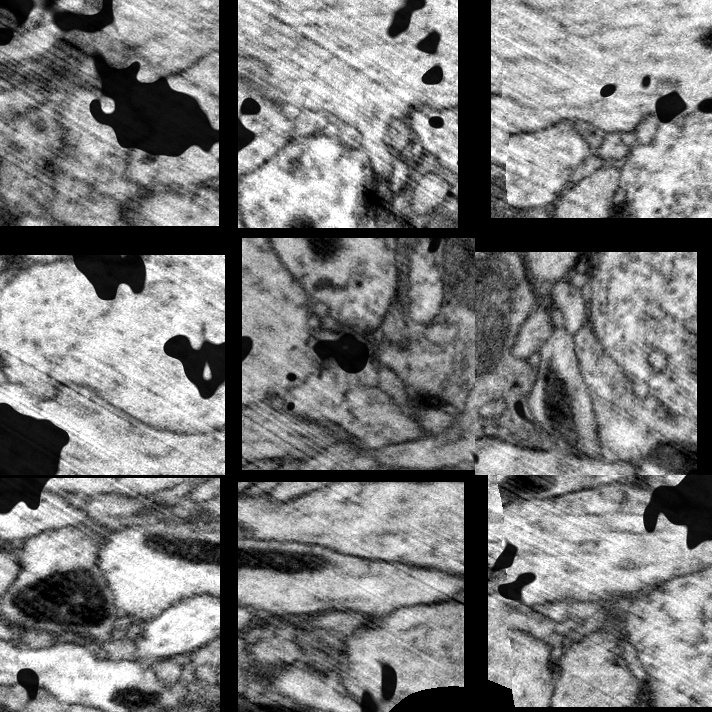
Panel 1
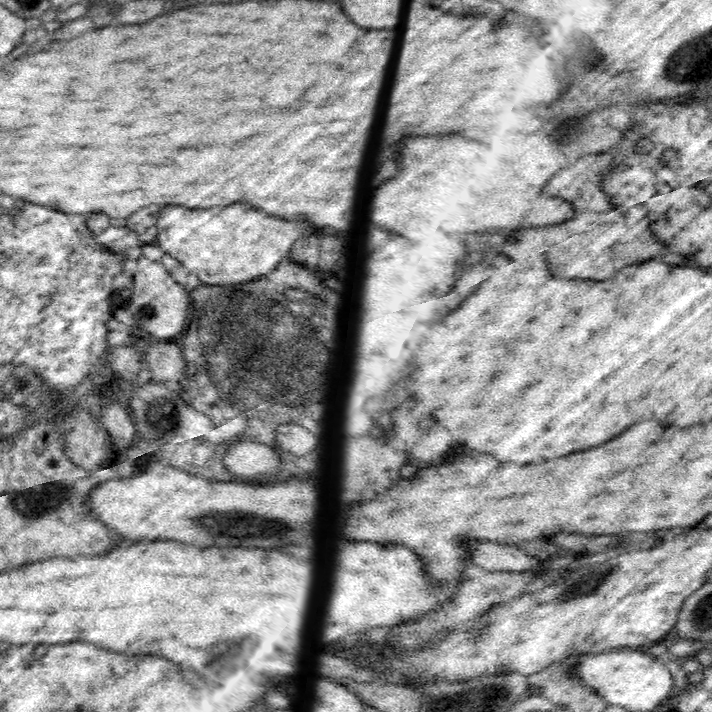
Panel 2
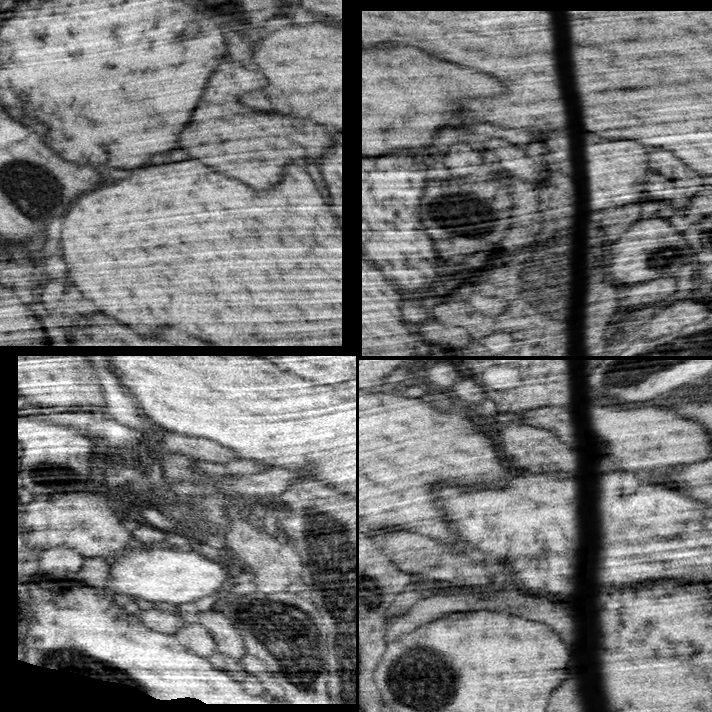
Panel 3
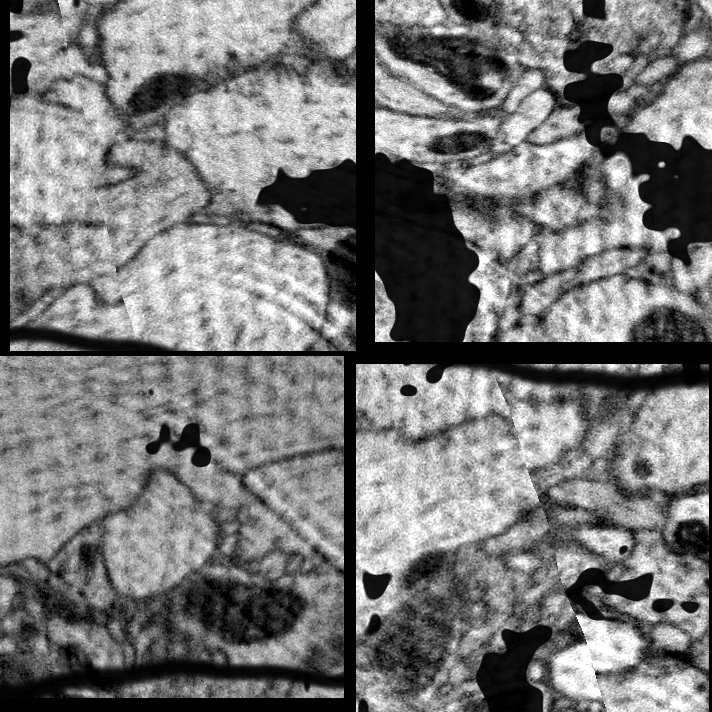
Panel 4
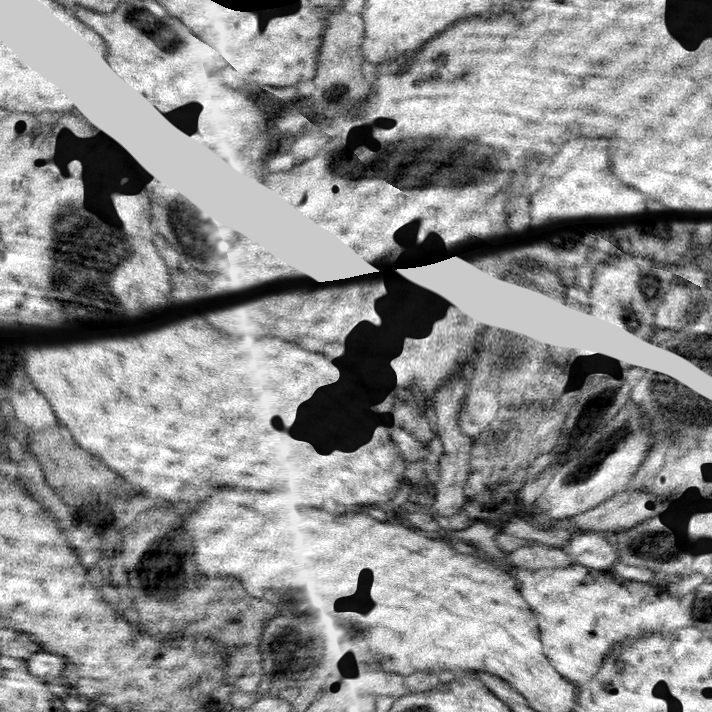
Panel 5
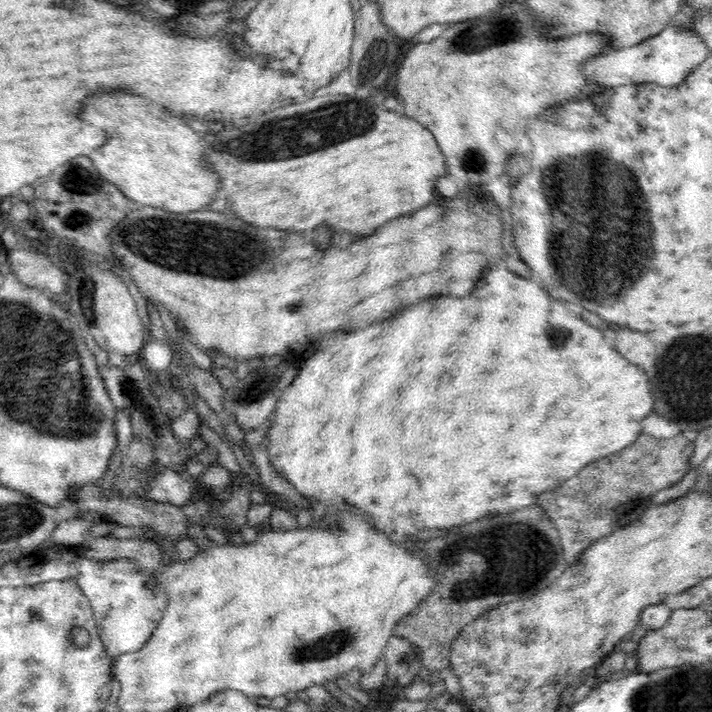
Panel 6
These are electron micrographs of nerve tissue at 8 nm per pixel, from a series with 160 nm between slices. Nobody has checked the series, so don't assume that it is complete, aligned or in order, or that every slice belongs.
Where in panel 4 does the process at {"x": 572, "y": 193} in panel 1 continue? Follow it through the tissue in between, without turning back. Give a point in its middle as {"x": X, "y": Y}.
{"x": 84, "y": 652}

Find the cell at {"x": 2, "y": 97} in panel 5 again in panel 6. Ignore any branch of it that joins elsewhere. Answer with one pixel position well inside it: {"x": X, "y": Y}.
{"x": 677, "y": 52}

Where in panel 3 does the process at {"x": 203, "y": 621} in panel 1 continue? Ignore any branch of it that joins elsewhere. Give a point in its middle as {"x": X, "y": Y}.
{"x": 172, "y": 576}

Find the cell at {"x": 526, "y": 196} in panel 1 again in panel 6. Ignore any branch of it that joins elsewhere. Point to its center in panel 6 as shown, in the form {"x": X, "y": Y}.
{"x": 157, "y": 170}

